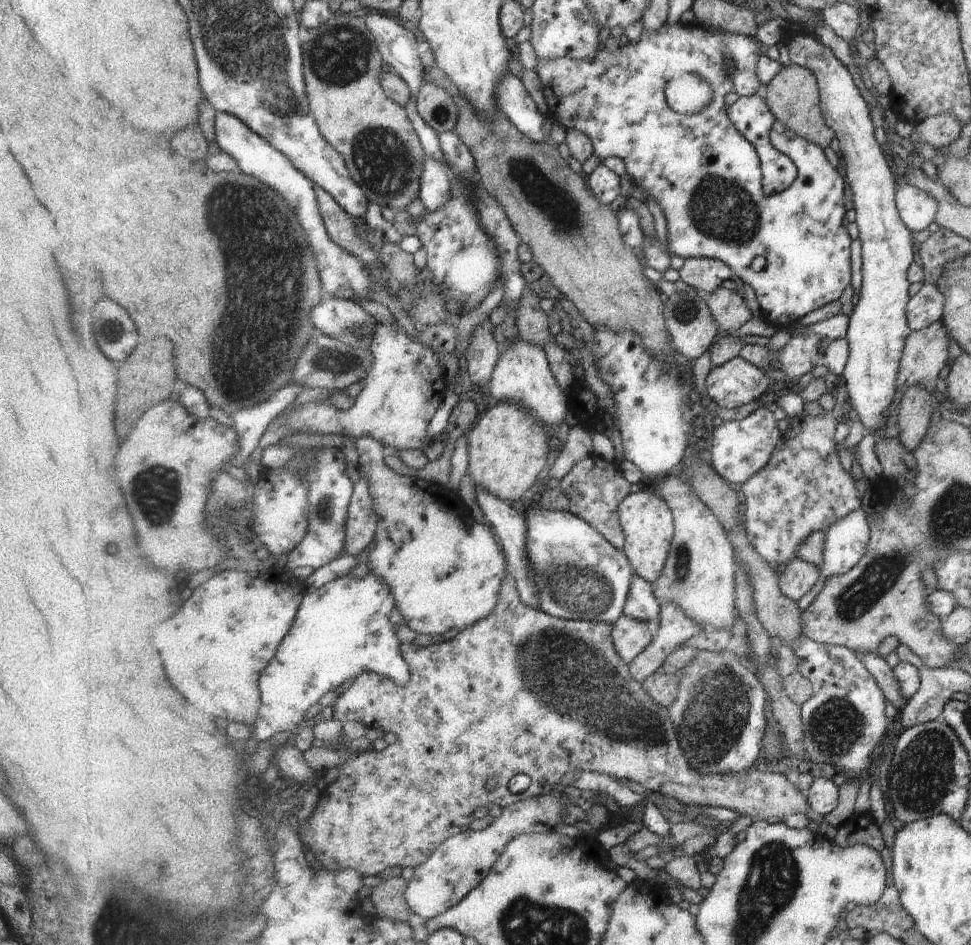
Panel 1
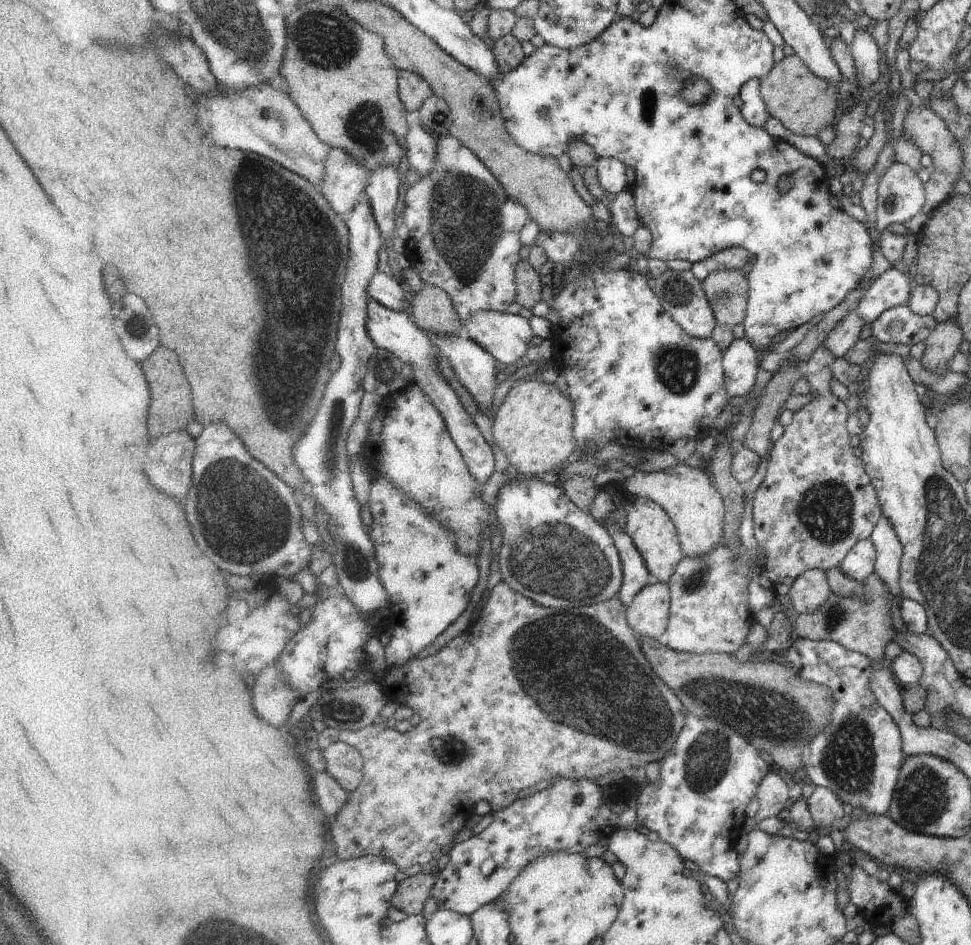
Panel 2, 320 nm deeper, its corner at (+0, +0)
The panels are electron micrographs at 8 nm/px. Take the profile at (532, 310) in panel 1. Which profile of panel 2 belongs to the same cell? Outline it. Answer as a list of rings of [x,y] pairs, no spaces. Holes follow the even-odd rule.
[[[525,259],[517,265],[516,282],[518,286],[518,297],[516,302],[521,306],[532,310],[532,308],[543,300],[543,284],[530,262]]]

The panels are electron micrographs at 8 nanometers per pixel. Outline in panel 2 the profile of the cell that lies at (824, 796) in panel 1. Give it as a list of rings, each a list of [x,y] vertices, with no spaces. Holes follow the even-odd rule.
[[[817,785],[808,797],[808,804],[813,820],[821,826],[821,831],[826,832],[832,829],[835,822],[839,822],[848,807],[829,788]]]

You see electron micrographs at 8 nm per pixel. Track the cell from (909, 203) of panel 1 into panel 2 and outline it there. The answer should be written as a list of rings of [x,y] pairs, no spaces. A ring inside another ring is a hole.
[[[893,163],[877,182],[875,221],[870,230],[878,237],[889,224],[903,225],[923,212],[924,189],[917,173],[903,163]]]

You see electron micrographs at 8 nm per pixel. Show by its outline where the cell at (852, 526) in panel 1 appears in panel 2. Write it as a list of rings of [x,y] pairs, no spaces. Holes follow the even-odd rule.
[[[871,539],[861,540],[849,552],[841,569],[846,576],[859,583],[865,583],[871,574],[875,573],[876,550]]]

